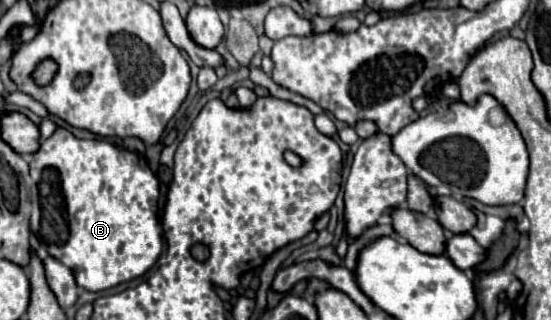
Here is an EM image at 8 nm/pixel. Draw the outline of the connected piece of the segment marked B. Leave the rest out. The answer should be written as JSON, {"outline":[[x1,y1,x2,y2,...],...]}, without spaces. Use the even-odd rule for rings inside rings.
{"outline":[[56,128,56,132,48,138,40,142,40,150,36,154,32,154,30,160,30,176,32,176,32,218,30,218,30,226,34,236,38,238,40,246,54,258,58,258,62,264,66,264,68,268,72,268,78,286,90,290,90,292,102,292,108,290,112,286,118,286,122,282,128,282,132,278,142,276,144,272,148,272,154,262,158,260,160,252,162,252,162,228,160,228,160,220,158,220,158,178,154,176,154,172,144,164,140,164,142,156,136,152,130,152,126,148,116,148,104,140,84,140,84,138,76,138,70,130,66,128]]}

